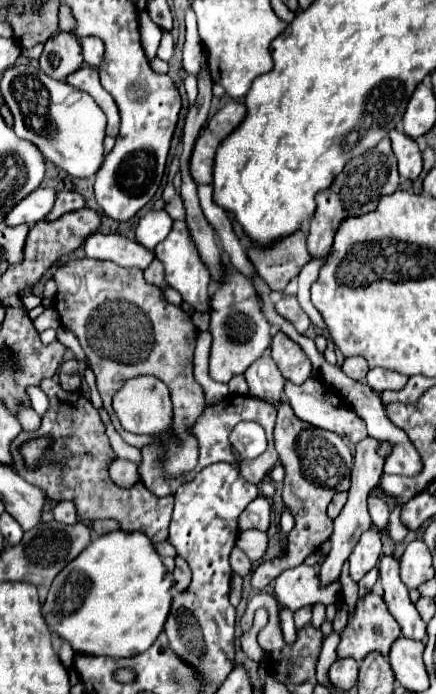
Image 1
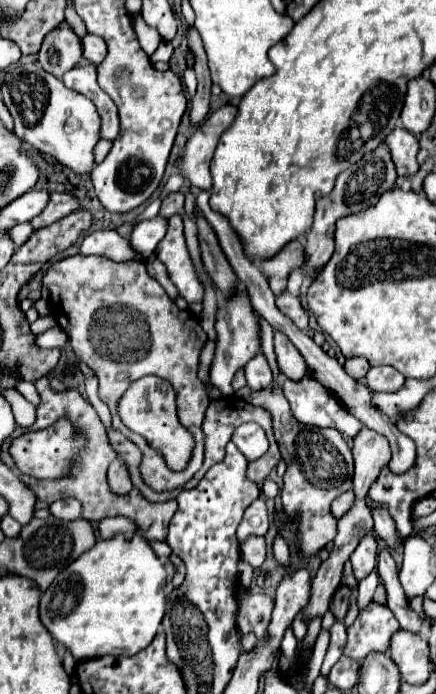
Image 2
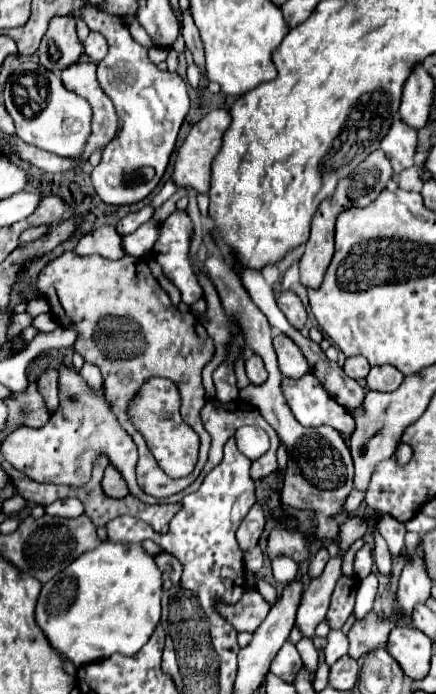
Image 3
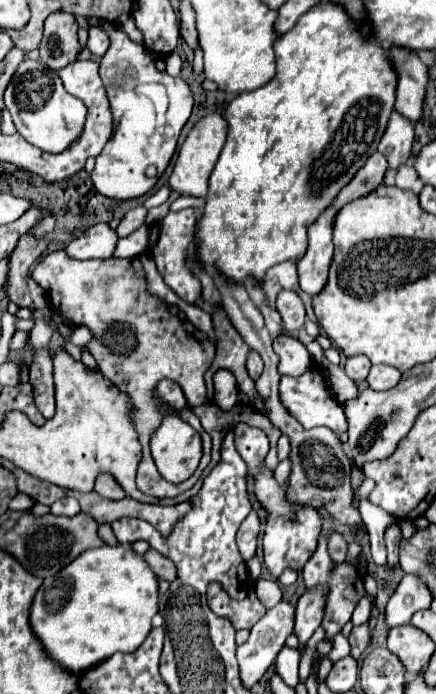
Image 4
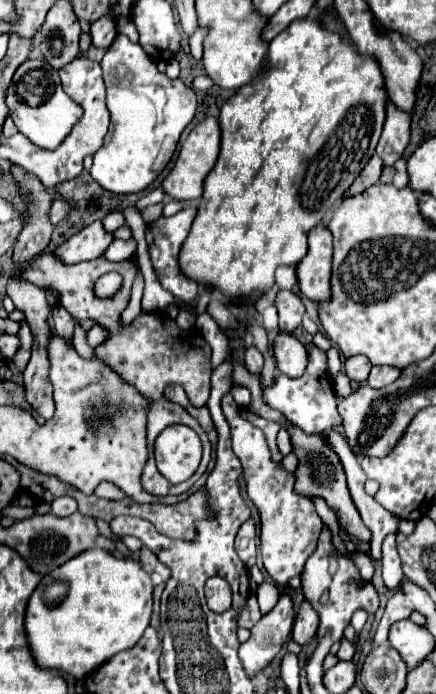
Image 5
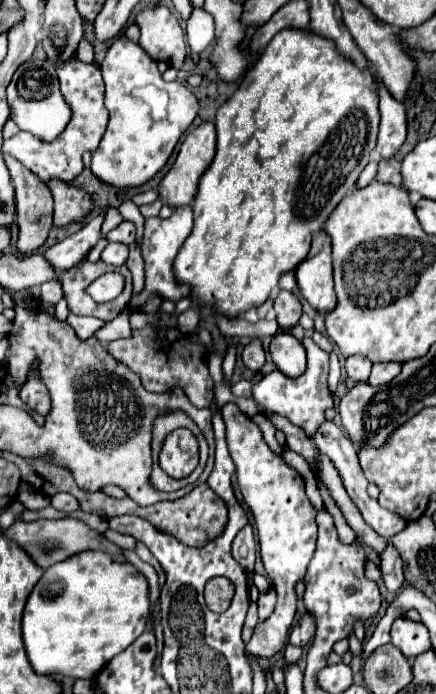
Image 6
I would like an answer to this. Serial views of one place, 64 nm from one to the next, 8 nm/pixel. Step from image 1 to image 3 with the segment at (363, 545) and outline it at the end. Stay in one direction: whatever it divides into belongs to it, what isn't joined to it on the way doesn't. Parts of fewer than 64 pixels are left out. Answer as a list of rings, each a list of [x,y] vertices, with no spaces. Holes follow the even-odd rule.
[[[365,543],[354,556],[354,572],[356,572],[356,578],[366,578],[372,570],[374,560],[372,558],[372,547]]]

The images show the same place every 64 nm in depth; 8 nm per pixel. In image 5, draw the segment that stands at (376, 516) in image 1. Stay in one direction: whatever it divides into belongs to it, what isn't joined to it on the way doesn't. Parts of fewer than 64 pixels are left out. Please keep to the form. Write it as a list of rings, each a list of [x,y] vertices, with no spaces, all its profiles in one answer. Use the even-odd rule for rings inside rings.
[[[390,534],[384,538],[384,544],[382,544],[382,576],[384,576],[384,584],[390,590],[398,588],[398,584],[404,578],[402,562],[400,562],[400,556],[396,552],[396,534]]]

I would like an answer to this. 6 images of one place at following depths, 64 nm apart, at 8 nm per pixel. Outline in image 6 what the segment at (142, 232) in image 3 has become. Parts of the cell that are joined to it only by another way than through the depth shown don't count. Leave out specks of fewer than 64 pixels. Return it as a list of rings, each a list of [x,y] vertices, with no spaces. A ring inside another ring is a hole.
[[[108,242],[108,246],[106,246],[104,252],[102,252],[102,260],[104,260],[106,264],[112,264],[112,266],[124,264],[126,258],[128,258],[128,246],[126,246],[126,244]]]

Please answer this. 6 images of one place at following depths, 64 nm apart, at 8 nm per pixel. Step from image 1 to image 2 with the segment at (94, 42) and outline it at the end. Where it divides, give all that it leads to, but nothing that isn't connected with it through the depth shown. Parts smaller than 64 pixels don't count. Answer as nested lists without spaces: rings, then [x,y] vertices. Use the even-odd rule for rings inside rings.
[[[86,34],[82,38],[82,48],[84,48],[84,58],[92,64],[100,64],[106,56],[106,44],[100,36],[92,36],[92,34]]]

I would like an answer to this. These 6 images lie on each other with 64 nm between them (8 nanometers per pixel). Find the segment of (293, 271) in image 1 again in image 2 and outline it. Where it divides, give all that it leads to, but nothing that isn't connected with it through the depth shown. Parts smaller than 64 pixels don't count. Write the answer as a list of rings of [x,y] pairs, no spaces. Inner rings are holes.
[[[292,240],[290,244],[286,244],[274,258],[266,258],[260,260],[260,268],[266,274],[270,288],[274,294],[280,294],[286,290],[286,282],[288,282],[288,274],[296,268],[302,268],[306,264],[304,258],[304,244],[302,240]]]

